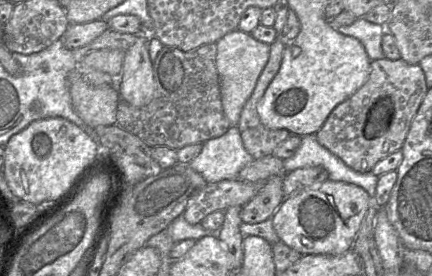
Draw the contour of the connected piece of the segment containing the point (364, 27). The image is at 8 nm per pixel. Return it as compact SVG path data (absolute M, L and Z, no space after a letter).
M359 17L349 26L338 27L337 31L358 39L371 61L385 58L381 45L383 35L388 33L385 25L374 24L363 17Z

